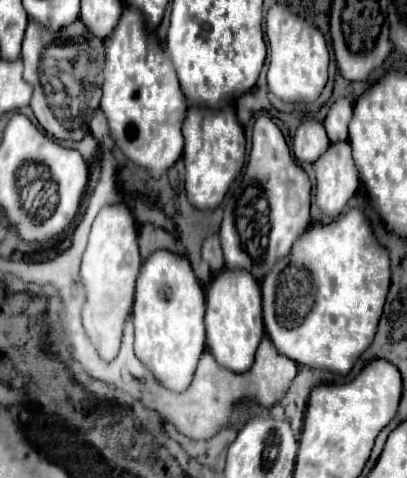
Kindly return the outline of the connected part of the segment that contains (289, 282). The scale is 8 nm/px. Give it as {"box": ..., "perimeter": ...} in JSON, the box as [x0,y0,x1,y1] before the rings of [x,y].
{"box":[260,208,390,374],"perimeter":[[[350,208],[336,222],[314,222],[294,242],[290,256],[280,258],[260,282],[264,304],[264,326],[268,338],[282,354],[294,358],[300,366],[322,368],[336,374],[348,374],[356,358],[372,344],[386,294],[390,288],[390,252],[376,240],[370,220],[362,210]]]}

